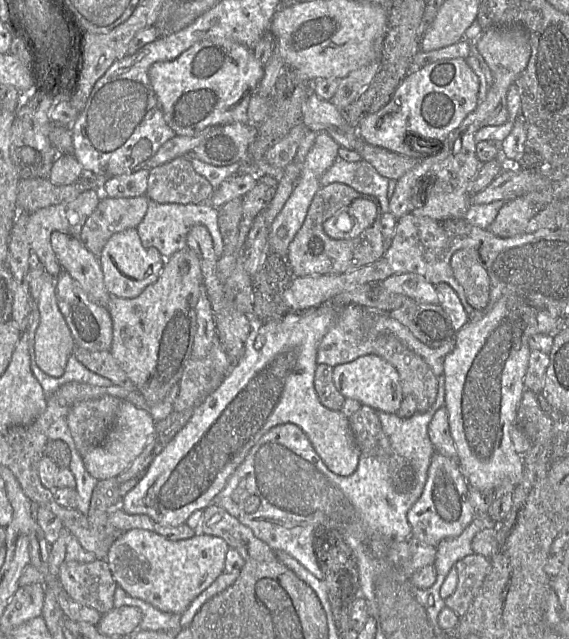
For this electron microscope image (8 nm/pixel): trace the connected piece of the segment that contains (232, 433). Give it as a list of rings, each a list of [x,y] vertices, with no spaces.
[[[327,302],[303,312],[291,311],[279,319],[266,321],[258,330],[251,331],[242,358],[232,365],[222,383],[194,408],[188,423],[155,457],[136,486],[122,498],[119,507],[128,514],[145,514],[155,524],[172,527],[184,524],[192,513],[204,510],[212,503],[250,449],[265,433],[287,423],[298,426],[308,436],[330,471],[340,476],[353,474],[361,452],[349,420],[340,411],[325,408],[314,387],[318,346],[339,312],[340,307]]]

